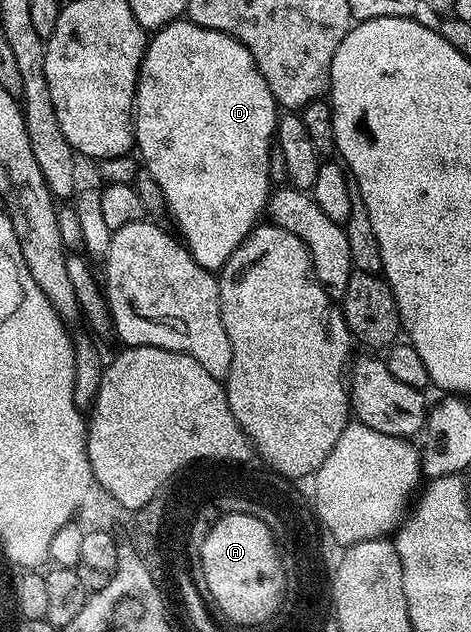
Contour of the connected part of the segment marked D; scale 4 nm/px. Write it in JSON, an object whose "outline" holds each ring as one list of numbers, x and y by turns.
{"outline":[[179,19,163,29,157,30,149,38,146,53,142,56,142,65,138,69,138,89,134,93,134,140,136,149,142,152,141,164,151,173,152,179,159,184,159,189,165,197,165,208,169,216,178,220,177,232,184,238,191,255,200,263,200,267,211,271,221,270,225,263,236,251,236,247,250,233,255,225,259,224,264,208,270,200,272,182,269,177,269,153,272,138,278,128,280,106,275,101,272,91,268,91,268,83,260,75,252,55,234,37,224,35,220,31,212,31,194,24,189,19]]}

